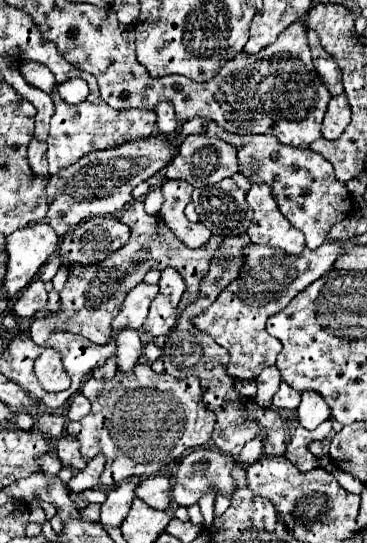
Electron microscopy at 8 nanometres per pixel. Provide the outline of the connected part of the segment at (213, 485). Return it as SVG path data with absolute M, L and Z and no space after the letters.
M256 437L252 441L248 441L242 449L242 453L238 453L236 457L234 455L224 455L224 453L218 453L218 451L210 451L210 449L192 449L182 461L180 461L180 467L178 467L178 473L174 477L174 487L172 487L172 499L176 505L184 505L184 507L190 507L190 505L196 505L198 499L208 493L208 491L214 491L216 495L226 495L226 497L232 497L234 493L234 479L232 479L232 469L236 465L250 465L254 463L256 459L260 459L262 455L262 437Z

